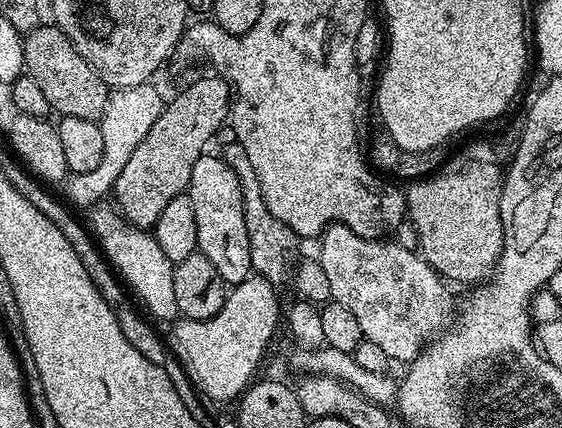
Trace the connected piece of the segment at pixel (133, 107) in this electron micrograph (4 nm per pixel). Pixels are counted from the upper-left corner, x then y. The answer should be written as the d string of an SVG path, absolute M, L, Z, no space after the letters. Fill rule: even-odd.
M151 82L134 85L130 89L118 87L109 94L106 109L98 121L102 129L102 165L98 165L98 169L90 169L90 173L72 175L67 180L68 195L78 206L95 208L103 200L100 199L103 195L108 197L113 194L122 165L130 161L130 153L134 153L134 149L138 149L138 144L142 142L142 137L150 133L150 125L163 113L164 105Z

